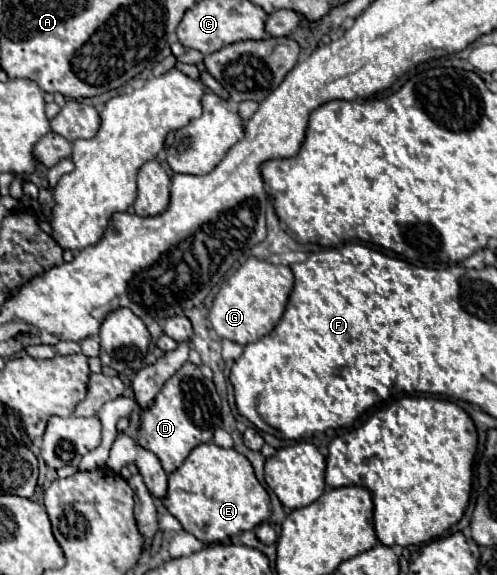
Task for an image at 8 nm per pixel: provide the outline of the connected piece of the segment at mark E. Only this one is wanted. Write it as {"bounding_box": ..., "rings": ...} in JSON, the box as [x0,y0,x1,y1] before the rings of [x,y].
{"bounding_box":[163,444,271,544],"rings":[[[199,444],[197,448],[191,450],[187,460],[181,464],[181,468],[177,468],[177,472],[173,472],[169,476],[169,492],[167,492],[167,498],[163,500],[163,504],[181,522],[183,530],[191,532],[203,544],[213,544],[213,540],[223,542],[227,538],[237,536],[237,532],[253,530],[255,526],[265,522],[271,512],[269,494],[255,478],[251,462],[245,456],[241,456],[239,452],[225,450],[217,444]]]}

